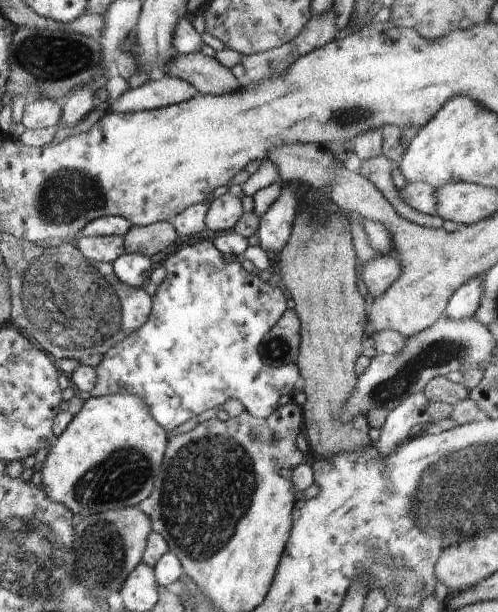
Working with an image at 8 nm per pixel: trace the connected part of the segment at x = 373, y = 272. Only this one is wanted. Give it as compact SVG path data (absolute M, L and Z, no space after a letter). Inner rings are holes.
M393 253L373 258L362 267L362 279L373 298L382 297L384 292L400 275L401 263Z

